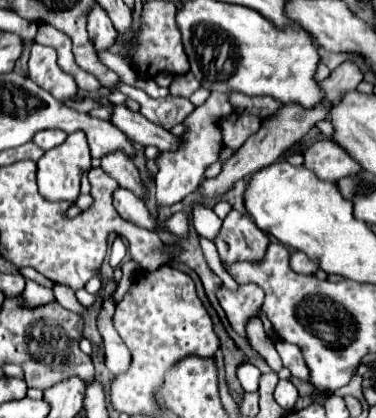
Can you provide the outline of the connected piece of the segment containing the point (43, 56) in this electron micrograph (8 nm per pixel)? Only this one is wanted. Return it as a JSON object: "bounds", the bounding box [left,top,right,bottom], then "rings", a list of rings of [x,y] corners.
{"bounds":[28,43,78,101],"rings":[[[38,43],[32,45],[28,61],[28,77],[58,101],[72,99],[77,94],[78,87],[73,77],[60,69],[56,63],[56,51],[52,47]]]}

